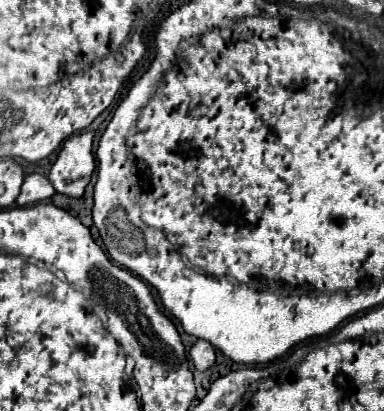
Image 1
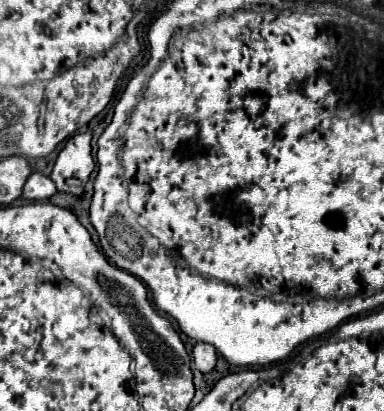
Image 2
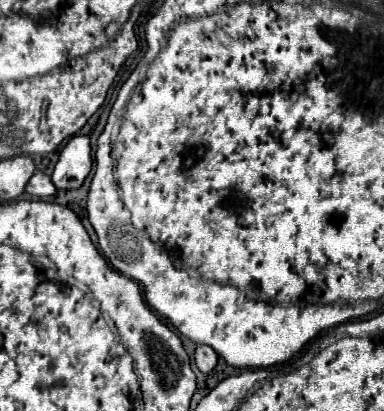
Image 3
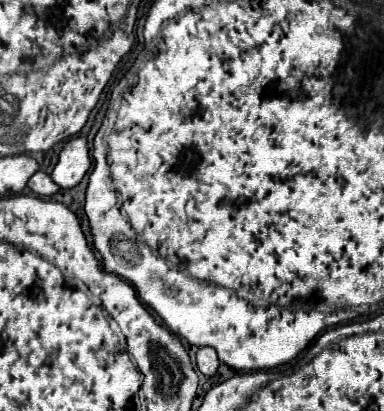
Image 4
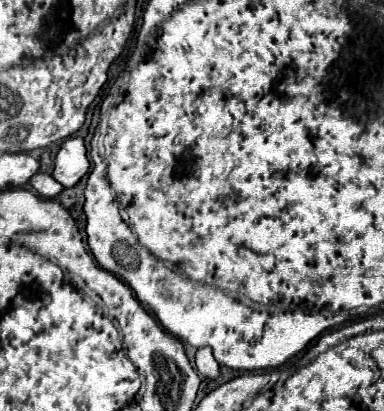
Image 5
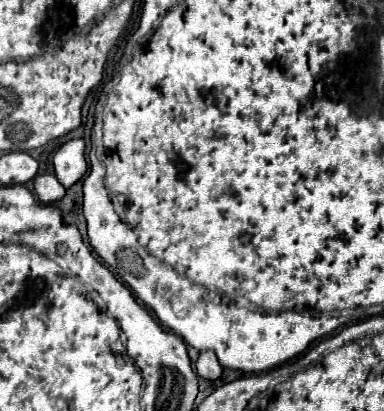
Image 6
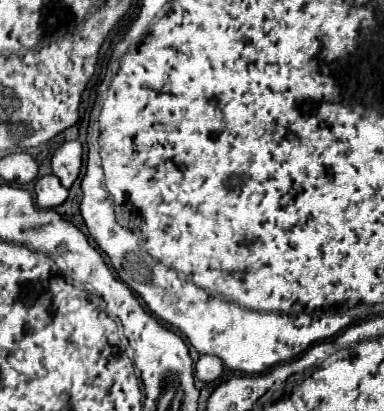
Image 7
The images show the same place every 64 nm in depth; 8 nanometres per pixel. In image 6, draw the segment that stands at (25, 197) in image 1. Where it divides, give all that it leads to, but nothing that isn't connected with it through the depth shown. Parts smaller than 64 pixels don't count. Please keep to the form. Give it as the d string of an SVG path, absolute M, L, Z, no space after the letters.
M38 174L34 178L34 190L36 190L40 202L44 202L44 204L58 202L66 194L64 186L56 180L54 174Z

